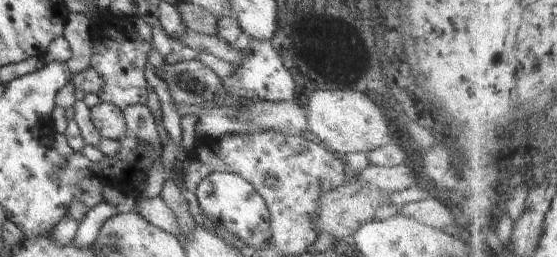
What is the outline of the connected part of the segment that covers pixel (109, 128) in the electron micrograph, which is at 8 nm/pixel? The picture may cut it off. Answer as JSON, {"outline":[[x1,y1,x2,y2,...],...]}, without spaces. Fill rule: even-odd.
{"outline":[[102,102,90,109,90,119,102,138,119,141,128,135,123,111,116,105]]}

